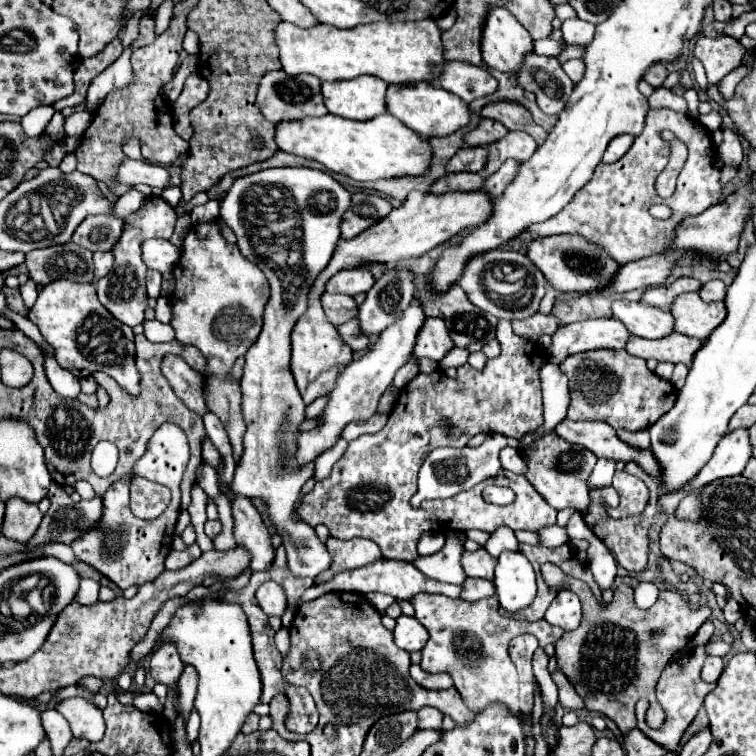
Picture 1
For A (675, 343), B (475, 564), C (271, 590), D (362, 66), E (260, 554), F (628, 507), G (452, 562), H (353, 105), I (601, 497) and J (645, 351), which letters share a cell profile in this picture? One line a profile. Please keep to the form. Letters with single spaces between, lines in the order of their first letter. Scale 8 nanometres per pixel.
A J
B
C
D
E
F
G
H
I

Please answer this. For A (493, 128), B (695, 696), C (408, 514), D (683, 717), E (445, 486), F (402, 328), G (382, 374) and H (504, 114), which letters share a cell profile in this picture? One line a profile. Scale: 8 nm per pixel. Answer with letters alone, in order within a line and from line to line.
A
B D
C
E
F G
H

